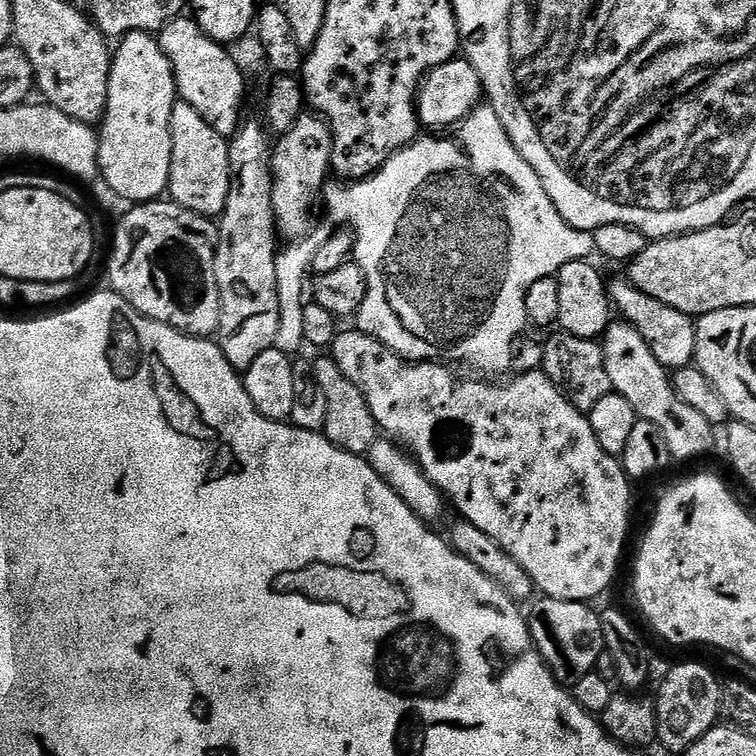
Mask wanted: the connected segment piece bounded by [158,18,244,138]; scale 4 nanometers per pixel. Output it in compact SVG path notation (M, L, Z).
M177 18L161 28L158 39L166 58L172 63L179 99L185 100L218 134L226 138L236 135L242 123L240 111L244 108L244 76L225 45L214 42L196 25L195 19Z

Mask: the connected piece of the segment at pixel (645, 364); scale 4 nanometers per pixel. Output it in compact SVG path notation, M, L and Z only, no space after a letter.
M622 318L613 319L602 337L602 347L612 391L622 394L622 398L634 406L639 419L654 422L654 426L662 430L662 438L666 438L666 446L670 446L673 461L692 460L711 450L714 425L676 396L669 369L662 367L658 358L654 358L650 346L646 346L646 338L642 338L634 326Z

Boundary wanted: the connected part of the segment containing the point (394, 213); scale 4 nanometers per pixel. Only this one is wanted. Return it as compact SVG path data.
M477 106L475 110L459 124L455 125L447 134L424 134L412 141L412 143L401 148L398 152L393 152L392 156L382 167L373 172L364 180L358 180L352 183L332 182L323 189L322 204L328 207L328 216L336 223L336 226L347 226L355 239L354 260L360 265L360 268L366 274L366 282L368 289L366 290L366 298L362 302L359 312L356 313L354 320L358 322L359 331L370 334L374 338L378 338L378 342L382 342L386 346L390 346L390 350L394 350L403 358L403 360L411 360L413 362L452 362L448 360L457 360L460 364L469 364L472 368L477 368L477 373L483 374L488 378L504 378L509 374L519 374L522 372L531 372L541 367L544 359L544 349L539 343L535 344L532 340L524 337L524 331L529 331L530 325L528 315L526 314L526 290L530 290L530 286L534 286L534 282L538 282L538 278L546 278L547 276L555 276L562 270L562 266L566 266L566 262L574 262L575 260L588 260L593 253L596 252L594 246L594 238L592 233L583 232L574 226L570 226L562 218L562 214L558 214L558 210L554 206L554 202L550 202L550 198L546 194L546 190L542 186L542 182L538 178L538 174L534 174L534 170L530 166L530 162L526 162L526 158L522 158L522 154L518 154L518 150L514 146L514 142L510 142L510 138L506 134L506 130L502 126L502 122L498 118L498 114L491 106Z

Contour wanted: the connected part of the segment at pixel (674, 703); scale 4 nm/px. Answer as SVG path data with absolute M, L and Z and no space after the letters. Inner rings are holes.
M676 664L654 692L656 702L656 739L659 747L682 754L698 738L717 727L722 716L722 680L704 664Z

